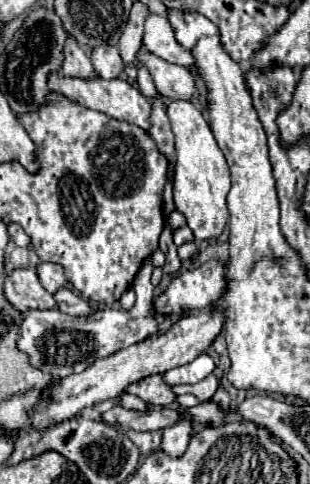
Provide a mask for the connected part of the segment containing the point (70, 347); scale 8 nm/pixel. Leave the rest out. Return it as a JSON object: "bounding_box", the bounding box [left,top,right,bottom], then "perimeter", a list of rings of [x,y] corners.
{"bounding_box":[17,257,155,378],"perimeter":[[[149,257],[133,282],[133,290],[137,292],[137,302],[127,312],[105,308],[105,310],[95,310],[89,316],[71,316],[71,314],[63,314],[59,308],[29,310],[27,314],[23,314],[23,320],[19,324],[17,348],[29,356],[31,366],[35,366],[37,370],[57,378],[65,378],[69,374],[83,372],[99,358],[107,358],[123,348],[129,348],[131,344],[143,342],[145,338],[151,336],[151,332],[155,332],[155,318],[151,312],[153,268]]]}

